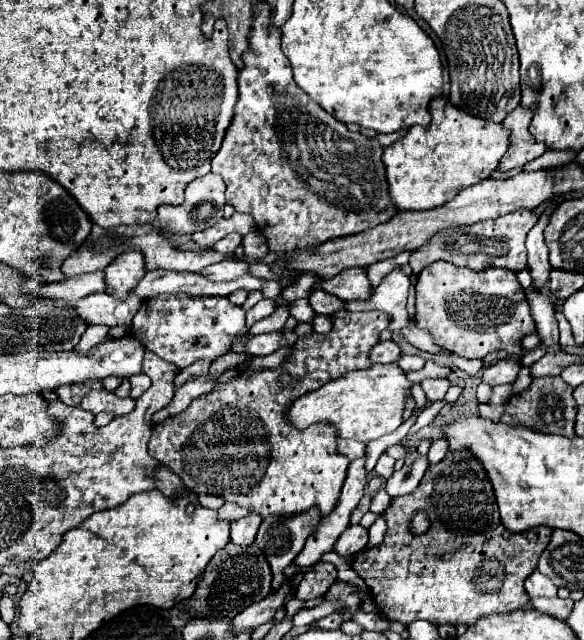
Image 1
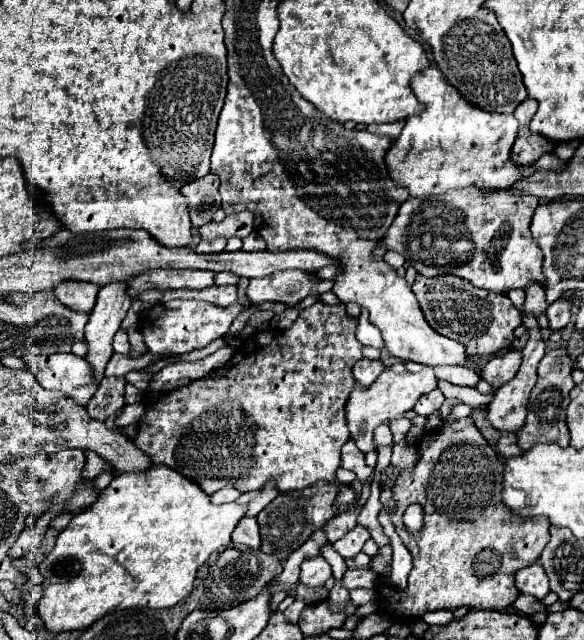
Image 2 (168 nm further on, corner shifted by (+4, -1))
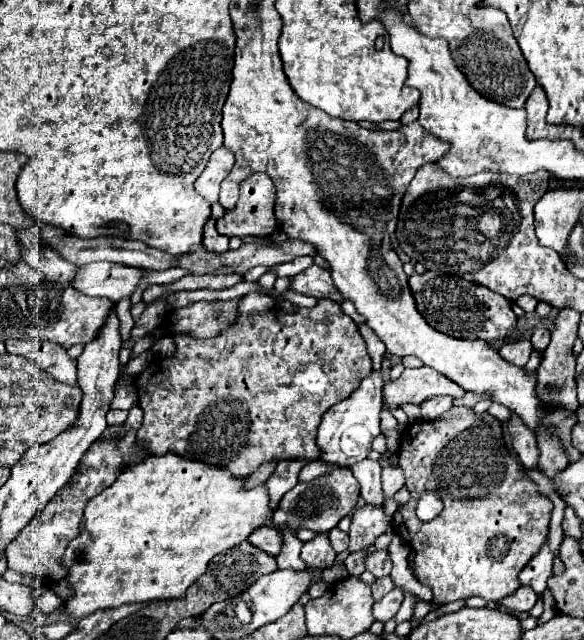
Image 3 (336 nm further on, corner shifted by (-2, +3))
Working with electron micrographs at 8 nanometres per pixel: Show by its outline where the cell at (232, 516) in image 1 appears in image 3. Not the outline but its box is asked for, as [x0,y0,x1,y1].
[264,460,304,510]

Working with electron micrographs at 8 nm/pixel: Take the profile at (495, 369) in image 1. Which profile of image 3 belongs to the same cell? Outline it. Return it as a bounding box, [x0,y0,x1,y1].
[500,340,532,366]

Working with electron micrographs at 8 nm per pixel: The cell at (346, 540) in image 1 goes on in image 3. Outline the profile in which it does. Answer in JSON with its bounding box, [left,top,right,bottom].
[348,504,390,552]

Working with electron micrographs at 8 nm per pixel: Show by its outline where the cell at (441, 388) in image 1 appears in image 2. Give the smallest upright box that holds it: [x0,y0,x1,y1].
[414,390,444,416]

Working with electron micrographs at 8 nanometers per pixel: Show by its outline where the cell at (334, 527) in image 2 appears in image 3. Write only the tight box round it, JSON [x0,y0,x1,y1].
[328,528,348,552]

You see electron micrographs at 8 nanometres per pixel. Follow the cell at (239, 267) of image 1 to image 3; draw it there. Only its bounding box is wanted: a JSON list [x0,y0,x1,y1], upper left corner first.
[74,262,146,302]

